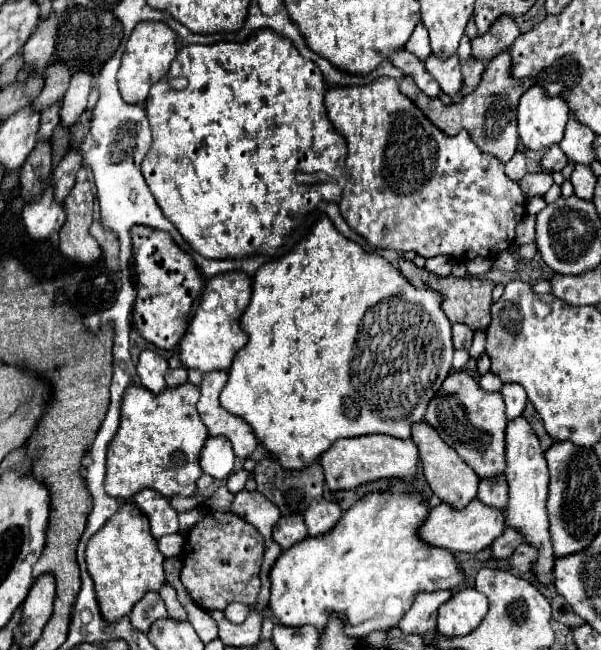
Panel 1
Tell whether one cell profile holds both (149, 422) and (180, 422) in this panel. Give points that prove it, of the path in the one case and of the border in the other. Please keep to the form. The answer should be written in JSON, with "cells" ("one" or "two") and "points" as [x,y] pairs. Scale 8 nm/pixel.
{"cells":"one","points":[[164,423]]}

